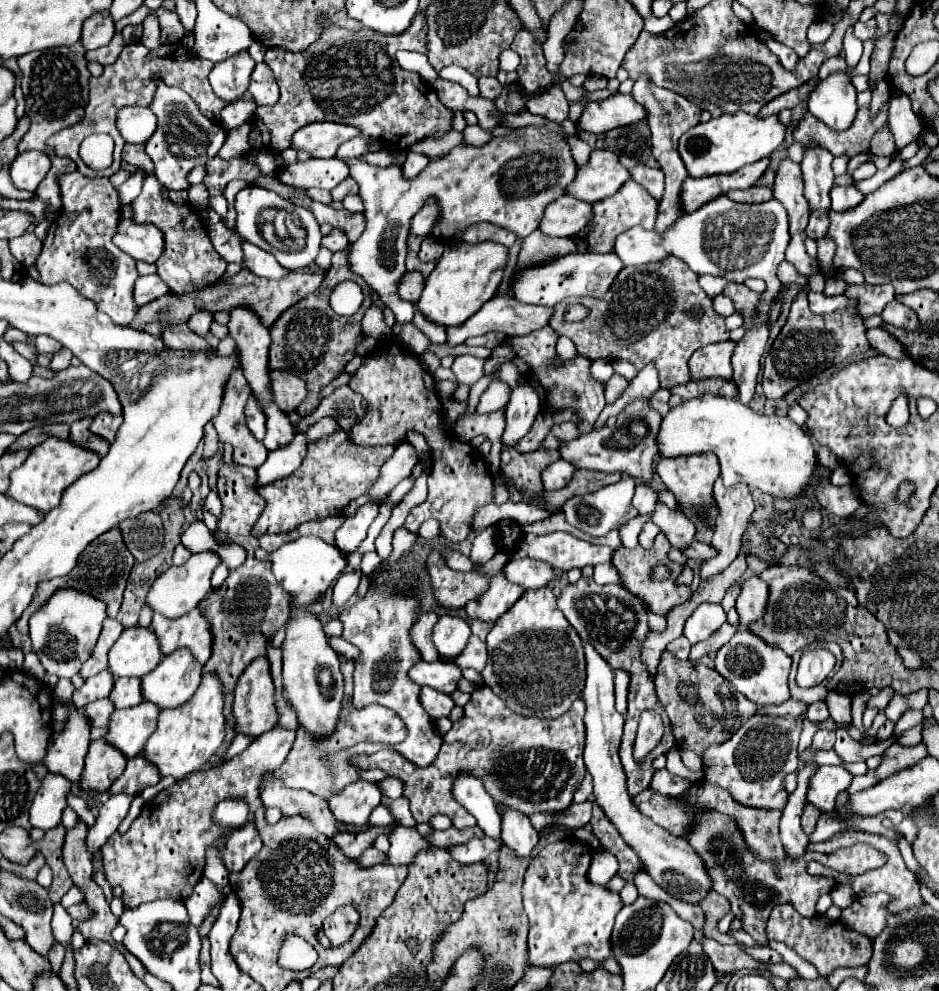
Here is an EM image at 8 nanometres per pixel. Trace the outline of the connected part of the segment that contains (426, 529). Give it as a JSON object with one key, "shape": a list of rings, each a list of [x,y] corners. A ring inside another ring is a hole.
{"shape":[[[434,519],[426,521],[420,529],[418,529],[418,535],[422,535],[426,541],[432,541],[432,539],[438,539],[438,523]]]}

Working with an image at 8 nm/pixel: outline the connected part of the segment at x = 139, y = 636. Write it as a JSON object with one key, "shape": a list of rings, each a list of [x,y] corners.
{"shape":[[[134,625],[124,629],[108,655],[108,669],[114,677],[144,677],[162,659],[154,629]]]}

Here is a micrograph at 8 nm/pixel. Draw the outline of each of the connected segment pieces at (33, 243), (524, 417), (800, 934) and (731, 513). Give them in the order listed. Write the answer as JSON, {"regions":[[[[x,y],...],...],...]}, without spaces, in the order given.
{"regions":[[[[24,233],[24,235],[20,235],[20,237],[16,237],[16,239],[10,241],[12,255],[20,263],[24,263],[26,267],[32,267],[34,265],[40,249],[42,249],[42,241],[34,233]]],[[[526,379],[512,391],[512,397],[504,409],[506,413],[506,429],[502,435],[502,445],[516,445],[532,427],[536,415],[540,413],[538,393],[528,385]]],[[[776,905],[772,909],[772,915],[768,919],[766,927],[768,941],[782,941],[790,949],[794,949],[802,959],[812,963],[820,975],[828,975],[838,967],[858,967],[866,965],[872,955],[872,945],[868,947],[868,941],[864,935],[858,935],[850,929],[846,929],[840,921],[830,921],[822,915],[816,915],[812,919],[806,919],[798,915],[790,905]]],[[[716,479],[714,483],[714,499],[716,499],[716,507],[718,507],[718,515],[716,515],[716,531],[714,531],[714,539],[712,539],[712,545],[718,549],[718,557],[706,561],[702,565],[702,571],[700,571],[700,577],[702,579],[708,579],[720,571],[724,571],[738,555],[740,547],[742,547],[742,535],[750,523],[750,517],[754,513],[754,501],[752,499],[752,493],[748,489],[748,485],[732,485],[732,487],[726,487],[722,485],[722,479]]]]}

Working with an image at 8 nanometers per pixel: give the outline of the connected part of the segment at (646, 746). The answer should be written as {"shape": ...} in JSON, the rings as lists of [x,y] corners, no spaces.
{"shape":[[[646,709],[640,715],[640,727],[638,727],[638,737],[634,745],[634,759],[636,763],[644,761],[650,751],[660,743],[664,732],[664,725],[658,711]]]}

